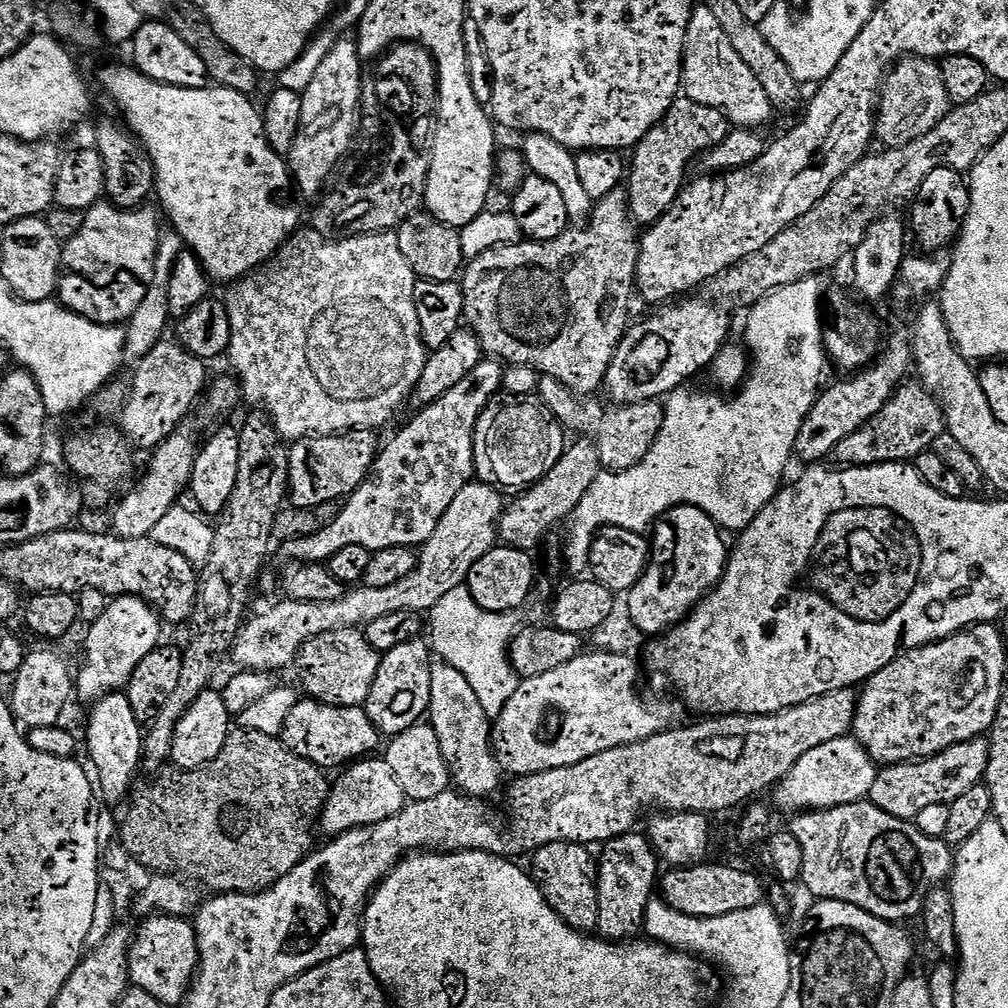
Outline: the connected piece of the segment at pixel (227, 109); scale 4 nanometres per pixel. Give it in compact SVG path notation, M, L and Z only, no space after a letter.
M112 64L109 68L102 69L100 72L100 84L108 91L109 98L124 111L124 117L122 117L123 123L126 125L128 131L140 141L149 159L152 160L152 166L156 171L154 196L155 199L160 199L160 204L164 207L165 214L168 215L168 218L166 218L167 223L181 236L183 243L187 245L190 251L200 259L205 272L208 273L213 281L228 280L227 282L235 282L241 276L246 276L248 273L256 271L261 264L265 264L287 242L289 236L297 231L302 224L299 214L294 209L287 208L286 205L279 204L275 200L275 196L287 184L290 184L290 169L285 157L278 155L272 149L270 142L266 138L261 109L257 105L255 108L251 104L253 101L241 94L238 90L217 88L215 86L209 86L207 88L179 88L178 86L170 86L162 82L154 82L150 78L146 78L146 74L142 74L134 66L125 64Z

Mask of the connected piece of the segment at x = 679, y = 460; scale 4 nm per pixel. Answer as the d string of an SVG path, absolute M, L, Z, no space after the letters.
M808 276L805 280L774 290L764 300L751 305L749 312L752 313L744 328L743 341L750 353L751 368L750 375L736 394L740 396L723 400L708 392L688 392L687 387L677 388L663 401L662 430L654 446L650 446L646 458L625 472L601 471L600 477L590 490L586 490L582 502L578 502L566 524L568 537L562 543L562 560L568 563L570 571L576 572L572 574L589 571L592 537L601 528L625 528L644 534L664 513L679 504L689 504L702 509L721 529L729 528L733 534L739 534L776 497L782 487L780 479L788 468L788 459L793 459L796 450L798 430L802 430L802 422L817 398L817 389L821 387L820 375L826 365L820 282L817 277Z

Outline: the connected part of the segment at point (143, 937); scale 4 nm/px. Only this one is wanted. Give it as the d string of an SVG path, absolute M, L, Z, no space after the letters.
M153 914L143 921L144 925L141 926L130 940L130 947L128 950L128 978L135 987L146 990L146 994L154 994L154 998L158 998L158 1002L162 1006L178 1006L183 1002L184 997L188 995L188 989L192 987L193 979L200 966L200 947L198 946L198 938L196 937L196 925L191 919L183 916L166 916L163 914Z

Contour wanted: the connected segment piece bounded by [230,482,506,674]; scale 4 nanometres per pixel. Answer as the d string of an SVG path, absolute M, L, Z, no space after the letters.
M473 482L458 490L454 502L442 514L442 522L430 534L430 538L418 552L416 569L402 582L394 582L394 586L385 588L366 588L345 591L338 602L298 602L281 599L281 604L265 610L261 616L247 621L240 629L230 651L231 658L237 660L239 667L253 672L275 673L275 668L284 668L293 663L300 647L310 638L324 634L335 628L360 628L374 622L374 618L383 618L386 614L399 612L431 613L432 608L450 590L461 587L467 581L470 570L478 558L482 558L498 544L498 525L500 516L506 507L501 493L491 484Z

